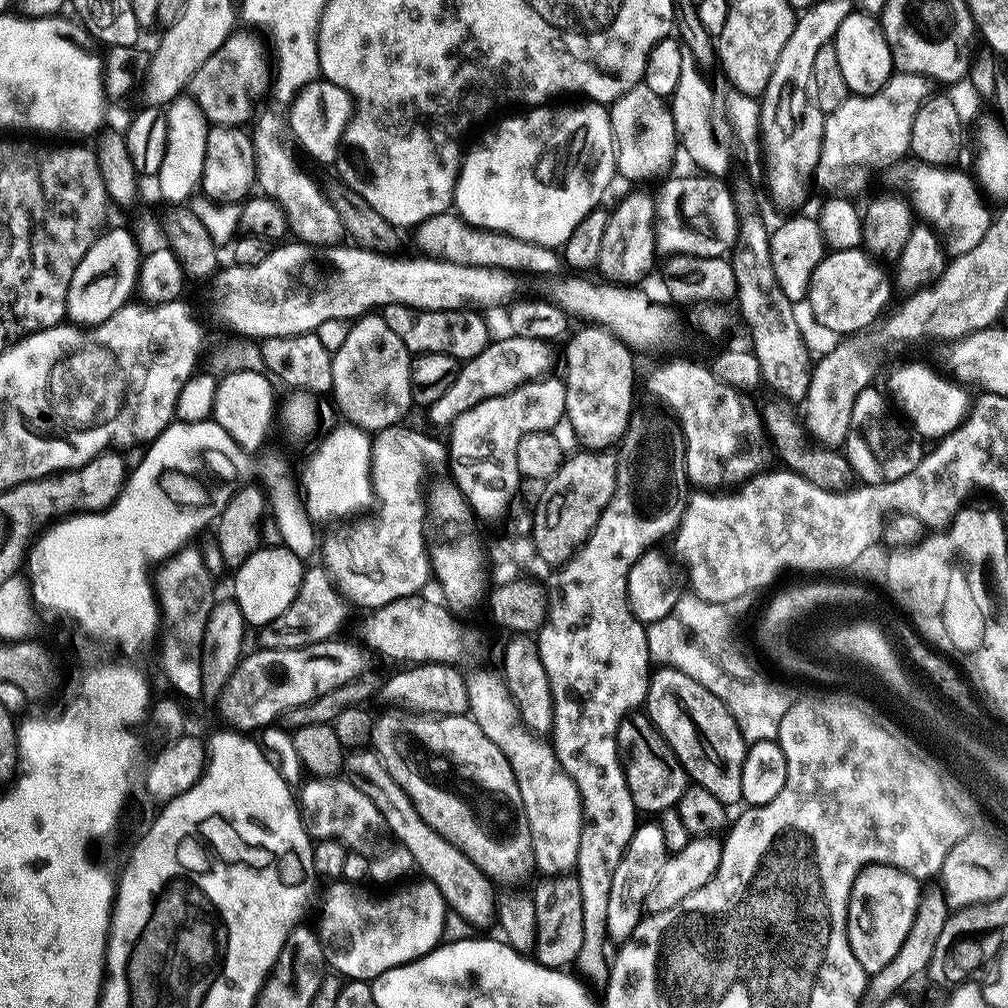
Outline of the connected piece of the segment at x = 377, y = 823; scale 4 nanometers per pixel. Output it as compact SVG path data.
M311 777L298 792L298 805L304 829L315 841L336 840L349 851L373 853L387 837L385 820L374 802L346 778Z

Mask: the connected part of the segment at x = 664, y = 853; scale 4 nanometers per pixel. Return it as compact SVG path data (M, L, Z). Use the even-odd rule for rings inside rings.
M637 823L634 836L630 838L630 844L622 854L622 860L618 862L618 868L614 870L614 883L610 886L610 902L606 905L606 910L608 911L608 936L611 939L623 942L636 929L636 924L642 919L646 894L654 890L654 882L658 882L658 873L662 871L662 866L669 855L666 842L662 839L659 823Z

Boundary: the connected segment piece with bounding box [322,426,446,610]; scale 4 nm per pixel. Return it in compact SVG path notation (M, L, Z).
M397 426L394 428L384 428L380 432L375 433L372 439L372 483L375 486L375 499L378 501L380 508L380 521L377 524L360 524L357 528L352 528L349 532L344 532L341 536L334 536L330 540L322 544L322 552L324 548L323 567L332 575L335 580L337 588L343 593L345 599L350 601L353 605L356 604L360 608L368 608L367 610L377 610L394 602L398 598L406 598L407 596L414 596L425 591L428 580L430 584L430 577L432 576L432 561L428 554L428 542L426 539L426 490L424 492L424 475L428 472L428 460L445 459L446 448L439 444L436 440L431 440L424 432L415 432L412 428L404 428L405 426Z

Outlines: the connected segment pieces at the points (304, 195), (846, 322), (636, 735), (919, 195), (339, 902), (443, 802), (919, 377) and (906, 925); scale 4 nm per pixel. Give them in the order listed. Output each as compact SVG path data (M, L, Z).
M264 116L251 133L256 151L256 184L269 200L277 200L288 216L288 225L293 237L302 244L336 246L345 239L346 233L338 210L332 205L329 193L320 189L320 184L296 161L292 148L283 140L286 128L276 116Z
M863 247L842 248L832 250L825 255L824 261L814 270L812 281L808 287L806 304L812 307L812 316L828 332L844 332L840 334L860 334L872 323L881 319L882 313L889 307L888 299L892 296L892 284L886 273L880 269L880 264Z
M637 710L625 718L616 731L616 746L620 749L620 759L624 766L624 777L628 783L630 794L634 798L634 806L641 813L653 812L659 814L667 808L676 808L682 794L690 786L687 772L680 764L680 759L669 749L662 734L652 725L652 720L643 711Z
M920 164L917 169L916 181L912 184L912 196L910 195L915 211L919 215L921 212L925 216L921 217L929 225L937 229L945 228L942 243L952 256L961 256L974 250L974 246L978 246L978 242L986 238L986 230L990 230L993 221L991 212L989 214L985 207L985 197L977 181L964 172L955 172L955 167L952 166Z
M423 878L417 881L409 888L400 886L389 891L392 893L388 897L367 896L363 887L353 887L347 882L329 883L332 885L318 923L327 967L341 972L348 980L371 982L394 966L409 964L434 951L444 939L444 920L450 909L442 898L442 890L438 890L434 882Z
M388 706L385 712L378 713L371 721L370 748L376 753L382 766L386 766L390 778L394 778L394 782L398 782L398 786L402 786L402 790L406 790L410 802L414 802L414 810L418 810L418 814L422 814L426 826L438 830L438 834L442 834L442 838L446 838L446 842L458 846L458 850L462 850L462 854L466 854L466 858L470 858L470 862L474 862L474 866L478 866L478 870L482 870L489 876L489 879L496 882L499 880L504 880L500 882L524 882L520 880L526 879L530 874L533 875L532 835L528 829L526 814L522 806L522 794L518 794L518 782L514 778L514 770L510 770L510 762L506 762L506 756L502 754L502 750L498 750L498 746L494 746L494 742L490 742L490 738L486 738L486 734L482 734L480 727L472 721L471 715L437 716L414 712L404 706Z
M904 364L901 368L894 369L888 376L887 395L921 438L949 436L968 417L970 399L968 400L968 392L964 389L967 387L957 382L951 375L948 376L943 376L938 369L931 368L928 364Z
M889 864L865 866L856 877L848 904L848 937L864 969L876 973L894 961L910 932L922 897L921 881Z

